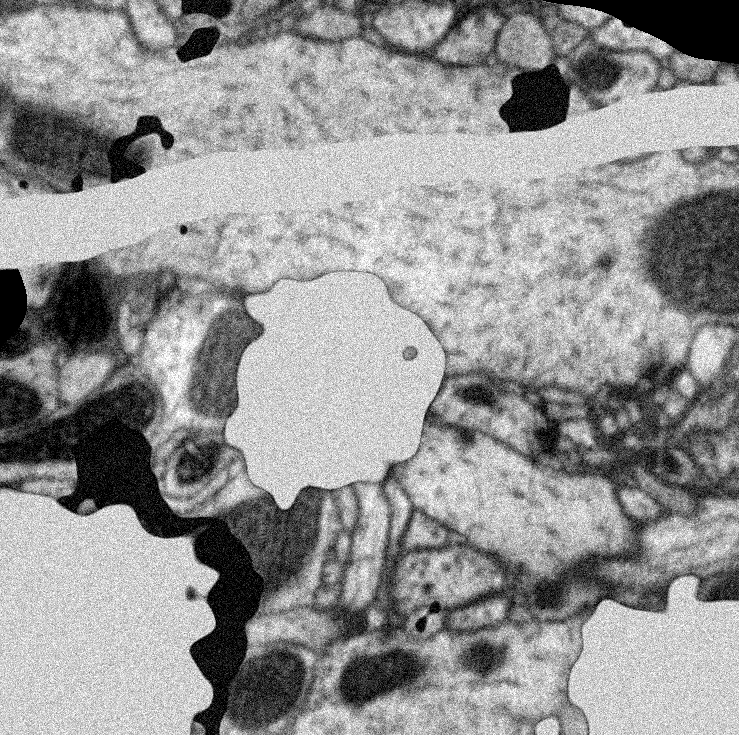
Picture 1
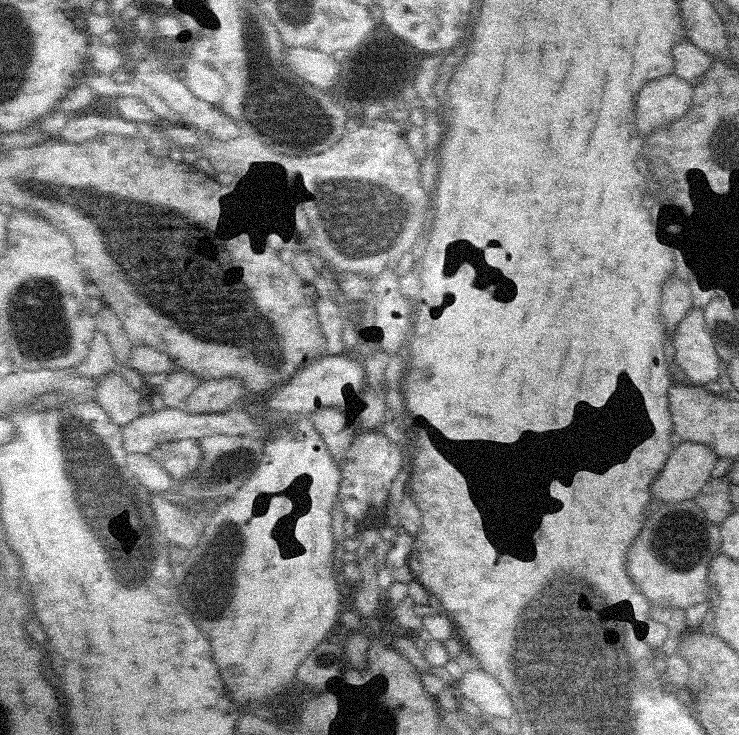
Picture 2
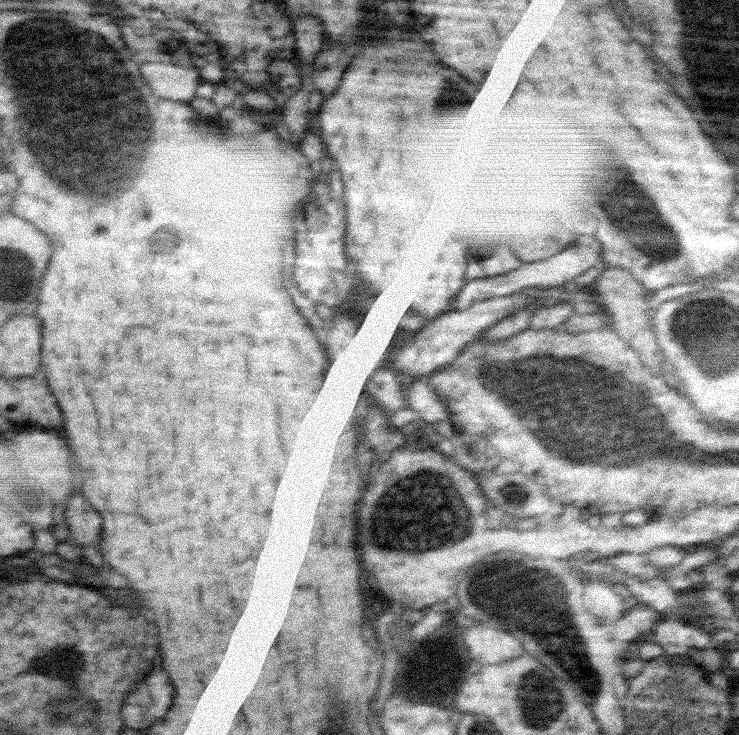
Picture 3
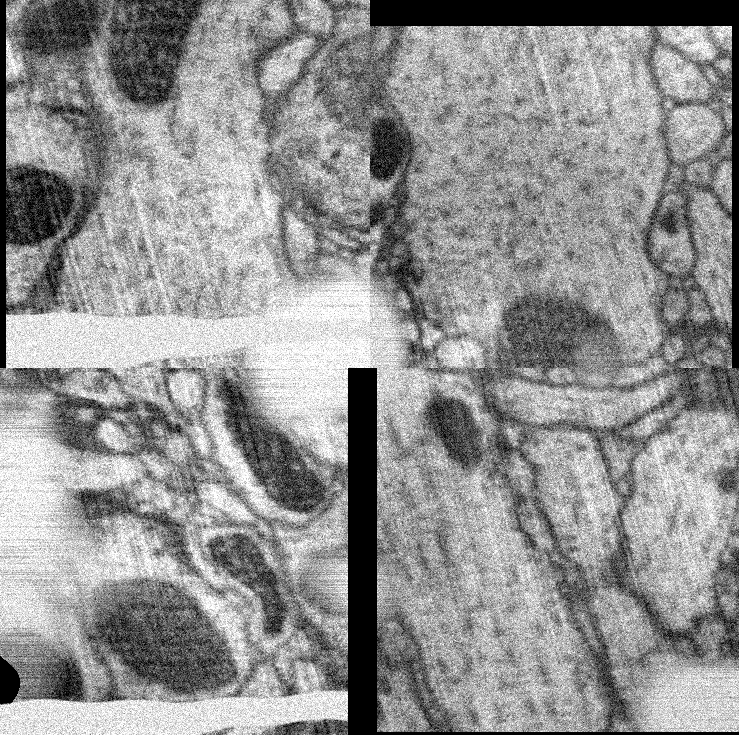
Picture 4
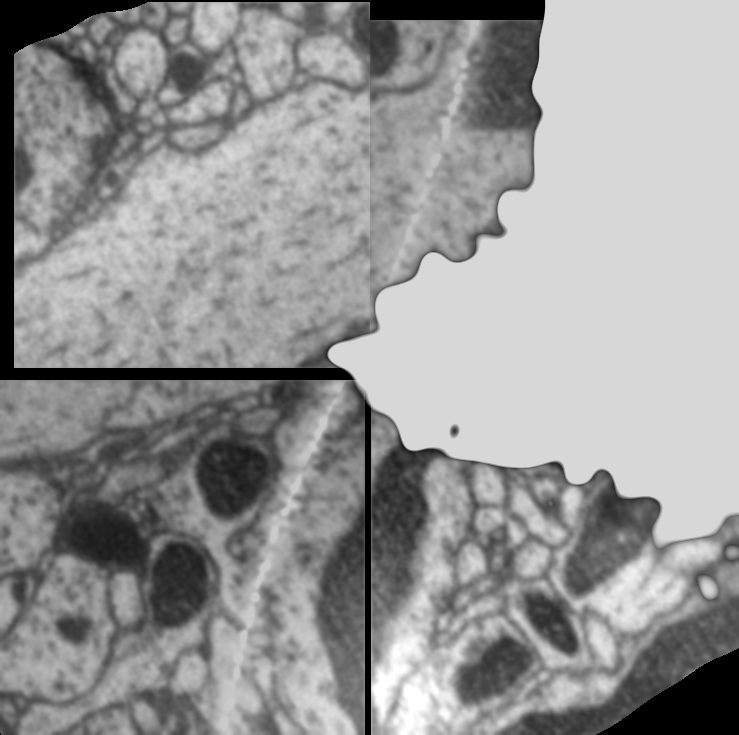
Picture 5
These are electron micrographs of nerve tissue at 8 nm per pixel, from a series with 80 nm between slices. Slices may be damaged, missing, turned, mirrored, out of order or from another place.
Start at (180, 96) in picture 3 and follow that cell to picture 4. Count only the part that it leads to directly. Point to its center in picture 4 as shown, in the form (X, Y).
(463, 355)

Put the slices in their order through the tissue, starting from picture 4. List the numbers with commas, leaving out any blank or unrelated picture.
4, 1, 3, 2, 5

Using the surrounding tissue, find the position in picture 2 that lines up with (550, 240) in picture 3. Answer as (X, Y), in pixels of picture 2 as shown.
(174, 453)

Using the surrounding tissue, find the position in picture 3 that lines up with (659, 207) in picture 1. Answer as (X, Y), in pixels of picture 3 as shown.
(70, 186)

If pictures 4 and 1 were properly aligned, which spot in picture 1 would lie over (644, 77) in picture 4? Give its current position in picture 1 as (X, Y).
(456, 78)

